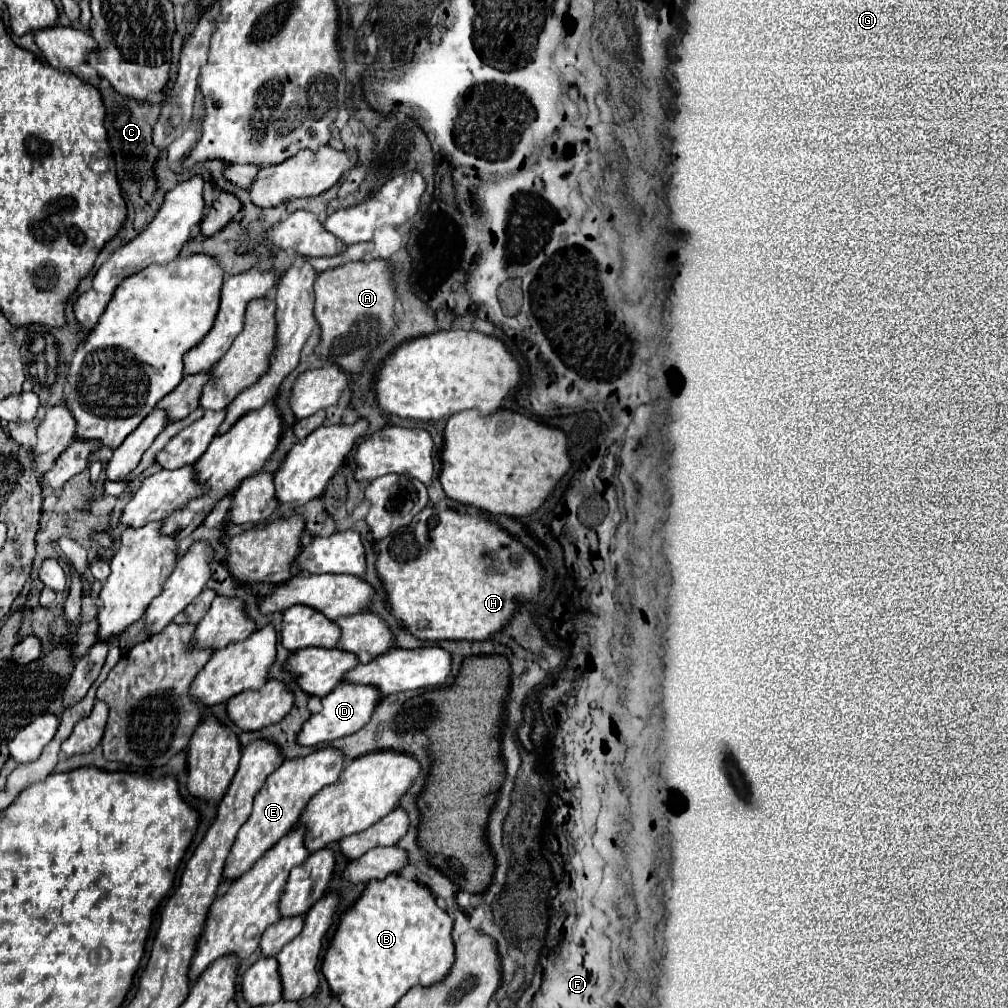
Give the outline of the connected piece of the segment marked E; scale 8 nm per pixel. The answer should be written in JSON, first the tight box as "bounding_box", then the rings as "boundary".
{"bounding_box":[223,747,347,875],"boundary":[[[333,747],[317,749],[307,757],[285,759],[283,765],[277,771],[273,771],[273,775],[265,781],[265,785],[255,795],[253,813],[237,833],[237,839],[227,857],[223,875],[245,873],[269,847],[273,847],[299,821],[299,815],[303,813],[311,797],[315,797],[317,791],[329,785],[331,781],[339,779],[339,775],[345,769],[345,759],[347,757],[343,755],[343,751],[333,749]]]}

